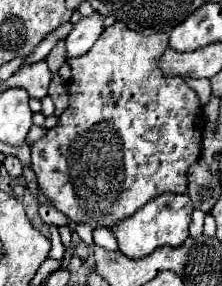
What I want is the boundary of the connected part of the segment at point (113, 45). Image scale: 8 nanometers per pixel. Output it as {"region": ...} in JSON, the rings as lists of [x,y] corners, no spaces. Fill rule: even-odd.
{"region":[[[116,21],[104,29],[88,53],[76,57],[76,61],[70,61],[70,103],[60,115],[58,123],[48,129],[48,133],[30,149],[32,169],[38,177],[40,189],[54,203],[54,207],[74,223],[84,223],[94,229],[112,229],[114,225],[132,217],[152,197],[162,193],[186,193],[188,169],[200,157],[200,119],[204,117],[194,89],[190,89],[182,77],[164,77],[160,73],[158,59],[166,47],[166,33],[142,35],[128,29],[122,21]]]}

